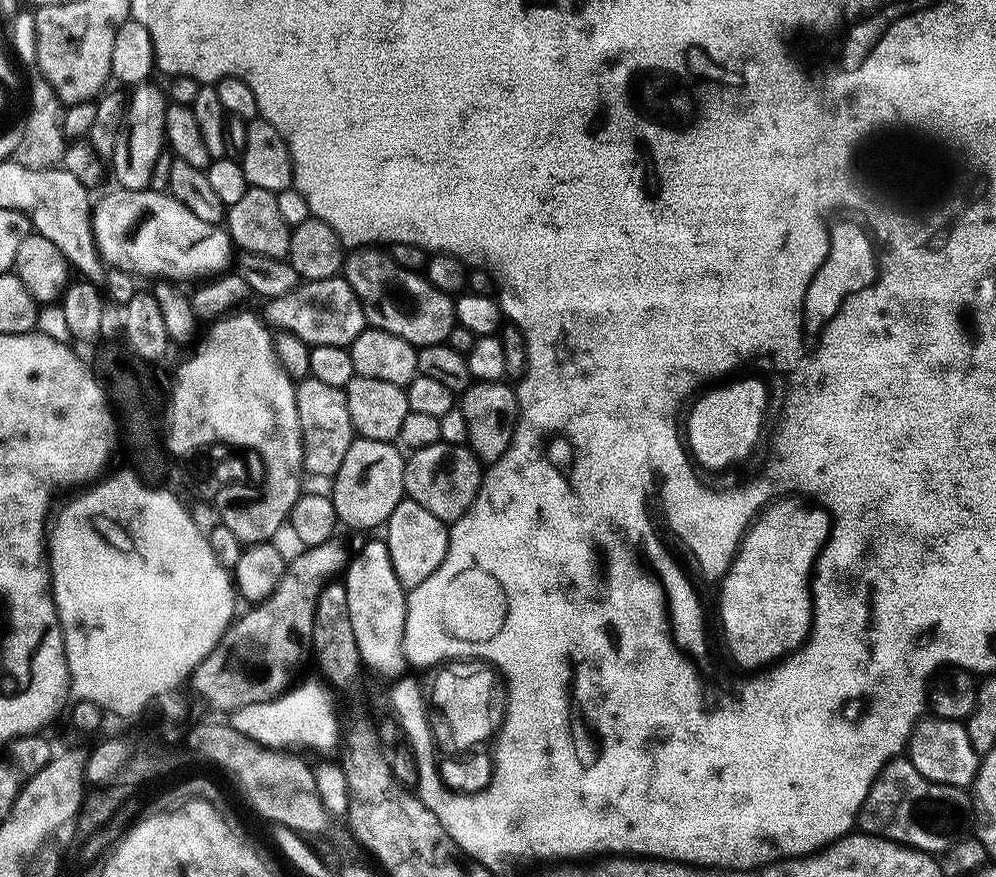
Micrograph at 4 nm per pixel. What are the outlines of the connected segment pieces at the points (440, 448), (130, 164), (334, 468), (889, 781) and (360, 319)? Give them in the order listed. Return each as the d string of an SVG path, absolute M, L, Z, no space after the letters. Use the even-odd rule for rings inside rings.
M439 442L418 448L404 461L404 491L407 499L445 522L458 521L468 512L476 500L481 479L482 461L471 447L463 444Z
M145 82L135 85L126 100L126 111L122 131L116 137L114 154L110 158L112 172L121 189L125 192L143 192L149 187L154 164L158 156L166 150L164 127L166 126L166 110L170 100L163 87Z
M308 376L297 383L299 422L304 436L304 469L307 475L331 479L336 475L342 460L355 437L345 391L329 386Z
M907 758L889 760L874 778L860 807L858 828L869 836L881 836L929 854L943 854L955 842L969 835L974 808L965 789L927 780ZM949 839L949 840L948 840Z
M335 275L328 279L303 281L284 295L275 296L276 325L278 330L291 330L307 345L335 345L350 347L367 327L364 308L354 294L353 288L343 276Z

